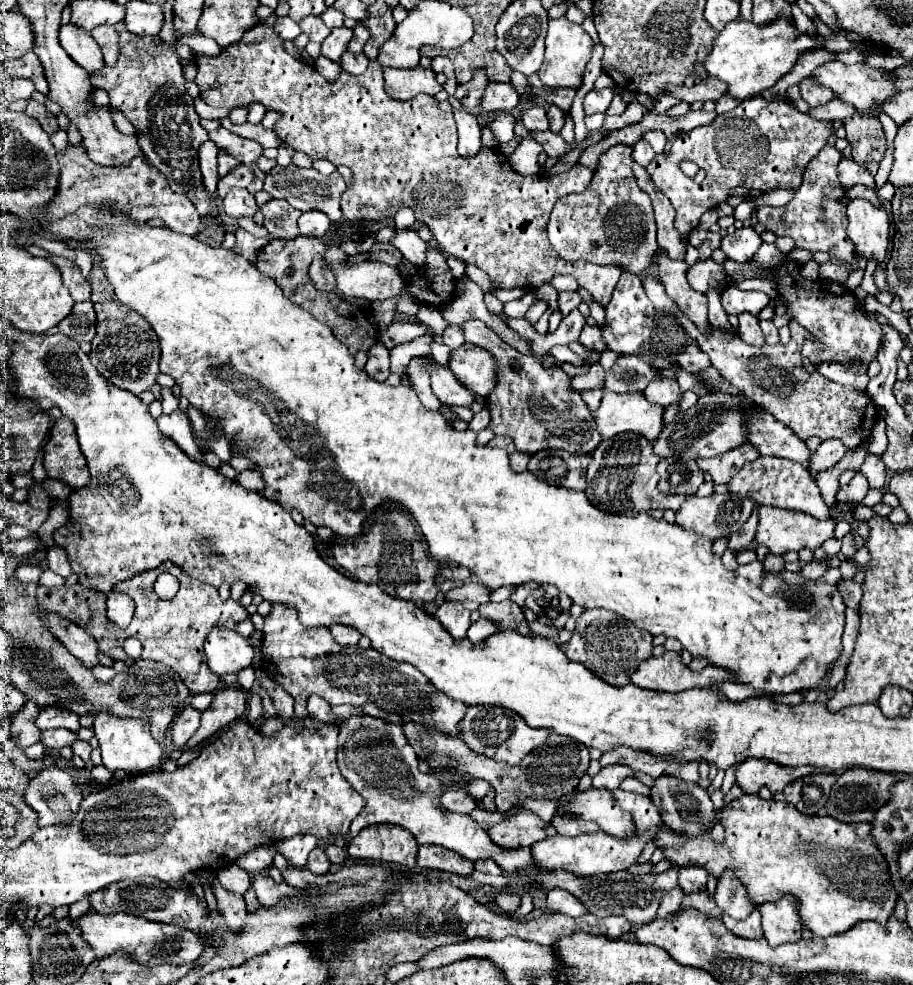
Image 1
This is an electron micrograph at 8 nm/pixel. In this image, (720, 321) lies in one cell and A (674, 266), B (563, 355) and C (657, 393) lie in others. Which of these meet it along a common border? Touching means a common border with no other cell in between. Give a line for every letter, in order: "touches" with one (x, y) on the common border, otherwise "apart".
A: touches (707, 308)
B: apart
C: apart

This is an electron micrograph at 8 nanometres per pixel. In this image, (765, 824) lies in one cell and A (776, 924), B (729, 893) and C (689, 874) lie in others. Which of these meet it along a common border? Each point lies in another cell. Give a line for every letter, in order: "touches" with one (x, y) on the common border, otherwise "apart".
A: touches (790, 896)
B: touches (741, 881)
C: touches (698, 866)

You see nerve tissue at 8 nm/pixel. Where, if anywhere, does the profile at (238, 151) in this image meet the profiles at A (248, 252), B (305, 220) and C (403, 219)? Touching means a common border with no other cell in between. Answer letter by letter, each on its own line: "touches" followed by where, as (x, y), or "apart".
A: apart
B: apart
C: apart

